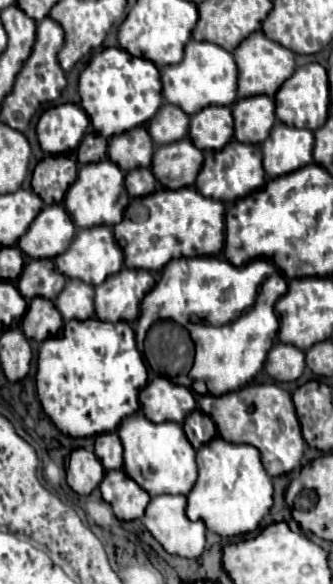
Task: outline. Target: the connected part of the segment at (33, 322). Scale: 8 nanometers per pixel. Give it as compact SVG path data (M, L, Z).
M33 299L29 303L29 309L23 317L23 333L33 339L33 341L45 341L49 337L55 337L61 327L63 327L63 319L59 315L59 311L55 309L53 301L49 299Z

